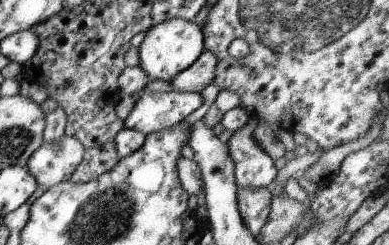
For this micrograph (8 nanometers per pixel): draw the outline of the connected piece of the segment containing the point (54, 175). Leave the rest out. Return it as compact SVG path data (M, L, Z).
M63 135L59 142L42 142L33 156L29 156L25 166L35 178L36 186L51 188L68 180L81 162L83 152L77 138Z

